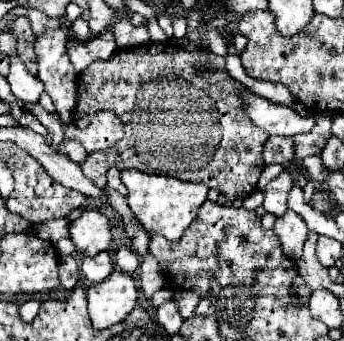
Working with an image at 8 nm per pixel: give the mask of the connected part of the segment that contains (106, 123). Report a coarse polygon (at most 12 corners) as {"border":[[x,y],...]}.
{"border":[[98,111],[84,129],[62,123],[66,139],[88,153],[124,137],[114,111]]}

